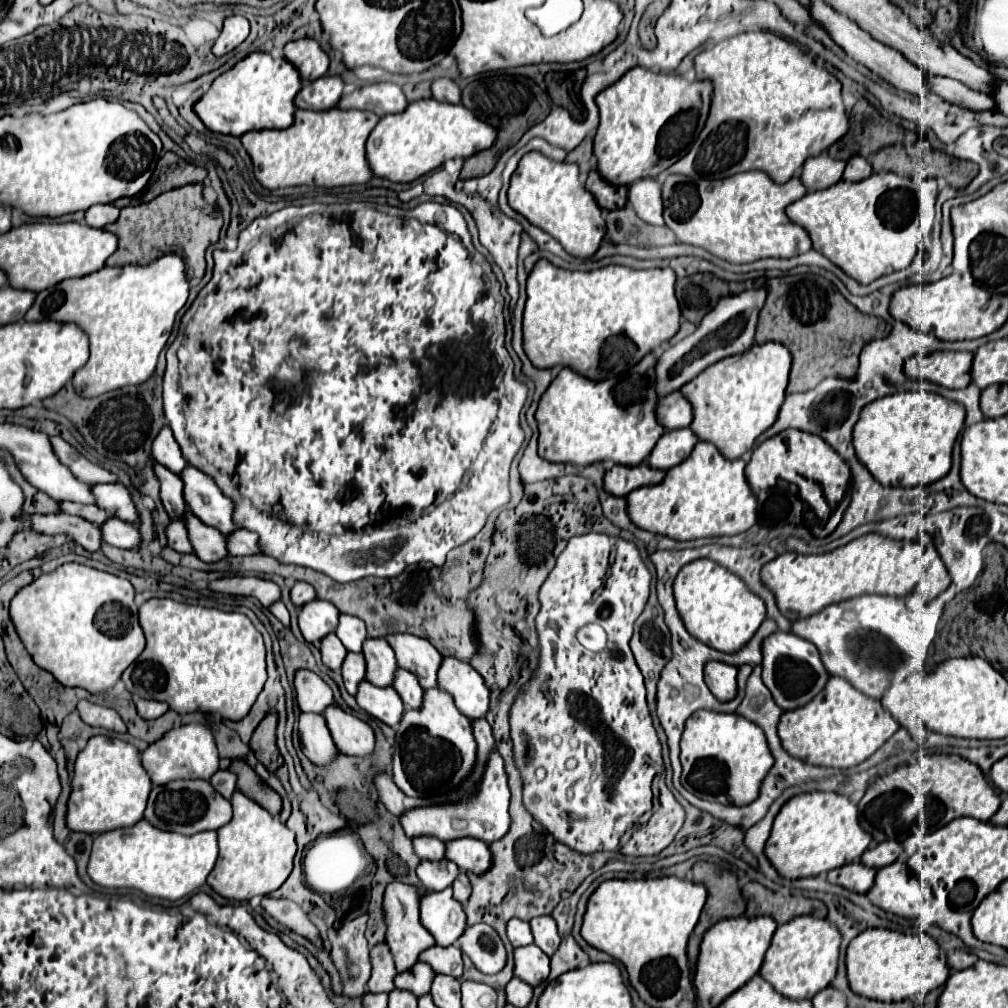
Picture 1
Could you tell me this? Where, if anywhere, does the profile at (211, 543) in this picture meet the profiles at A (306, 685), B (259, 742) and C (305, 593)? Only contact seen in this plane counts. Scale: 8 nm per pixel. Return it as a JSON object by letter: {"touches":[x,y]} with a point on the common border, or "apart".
{"A":"apart","B":"apart","C":"apart"}

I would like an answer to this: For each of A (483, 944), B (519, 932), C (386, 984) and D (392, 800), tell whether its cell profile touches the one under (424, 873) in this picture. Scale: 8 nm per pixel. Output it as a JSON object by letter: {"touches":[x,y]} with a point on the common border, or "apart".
{"A":"apart","B":"apart","C":"apart","D":"apart"}

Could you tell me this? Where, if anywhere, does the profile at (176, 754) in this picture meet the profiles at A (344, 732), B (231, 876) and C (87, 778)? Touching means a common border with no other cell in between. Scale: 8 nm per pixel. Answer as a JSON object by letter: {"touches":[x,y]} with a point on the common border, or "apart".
{"A":"apart","B":"apart","C":{"touches":[145,770]}}

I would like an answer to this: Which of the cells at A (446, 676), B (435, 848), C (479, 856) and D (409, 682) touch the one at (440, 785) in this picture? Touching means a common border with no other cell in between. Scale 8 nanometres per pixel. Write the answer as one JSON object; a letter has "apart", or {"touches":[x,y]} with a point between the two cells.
{"A":{"touches":[454,702]},"B":"apart","C":"apart","D":{"touches":[420,704]}}

